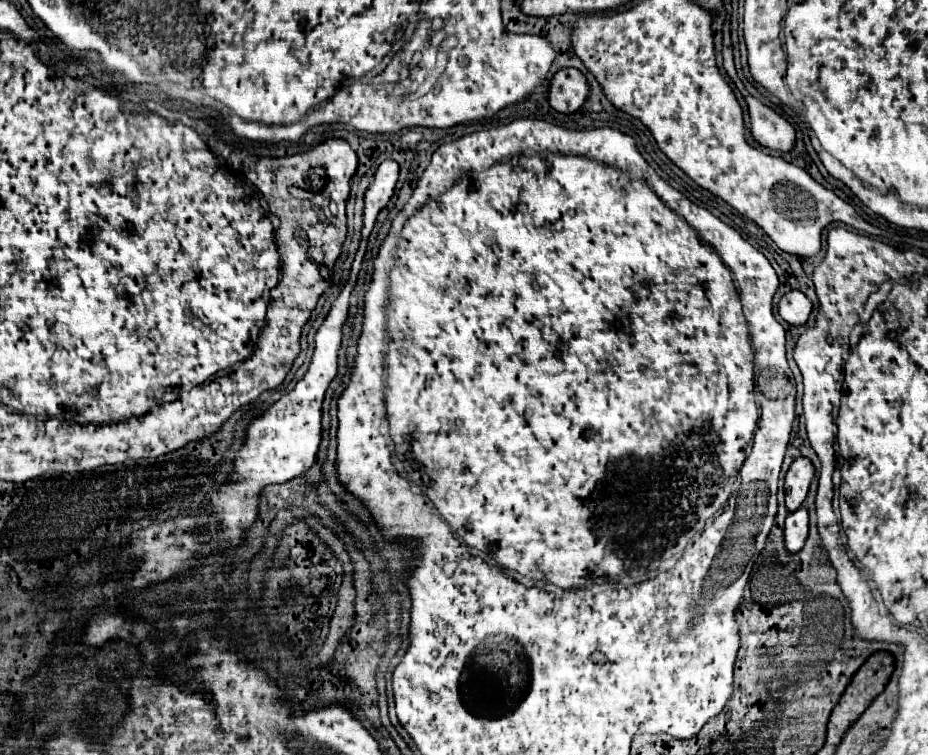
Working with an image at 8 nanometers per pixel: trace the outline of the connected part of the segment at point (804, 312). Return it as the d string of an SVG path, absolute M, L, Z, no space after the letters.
M790 290L782 296L778 304L778 312L790 326L802 326L806 324L812 312L812 302L800 290Z

